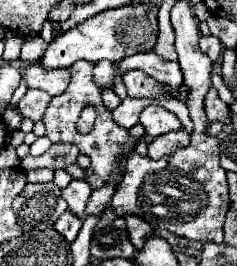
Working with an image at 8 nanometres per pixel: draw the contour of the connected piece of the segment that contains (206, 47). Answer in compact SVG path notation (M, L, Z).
M209 35L209 37L201 37L199 39L199 47L201 47L201 51L215 63L217 59L219 59L219 55L221 55L221 41L217 39L217 37L213 37L213 35Z

